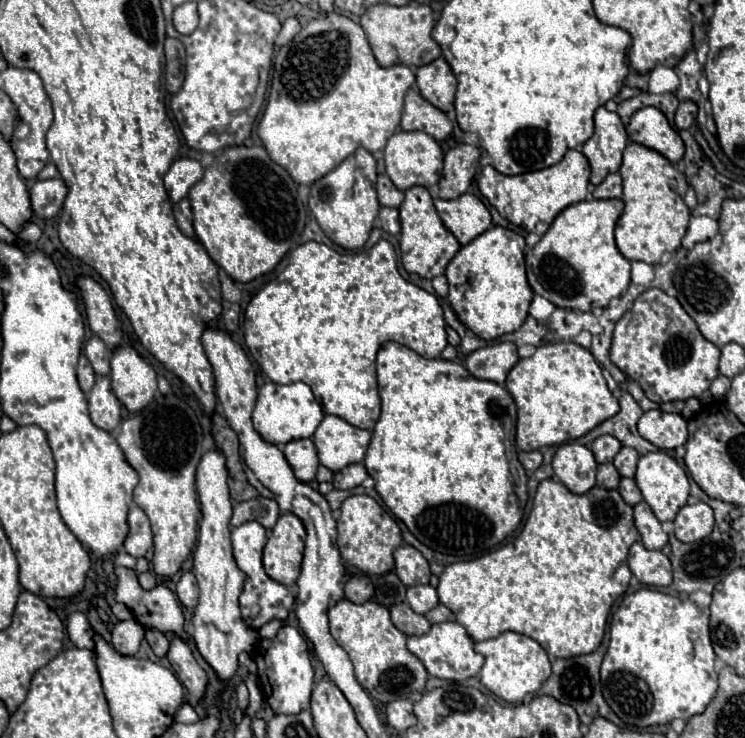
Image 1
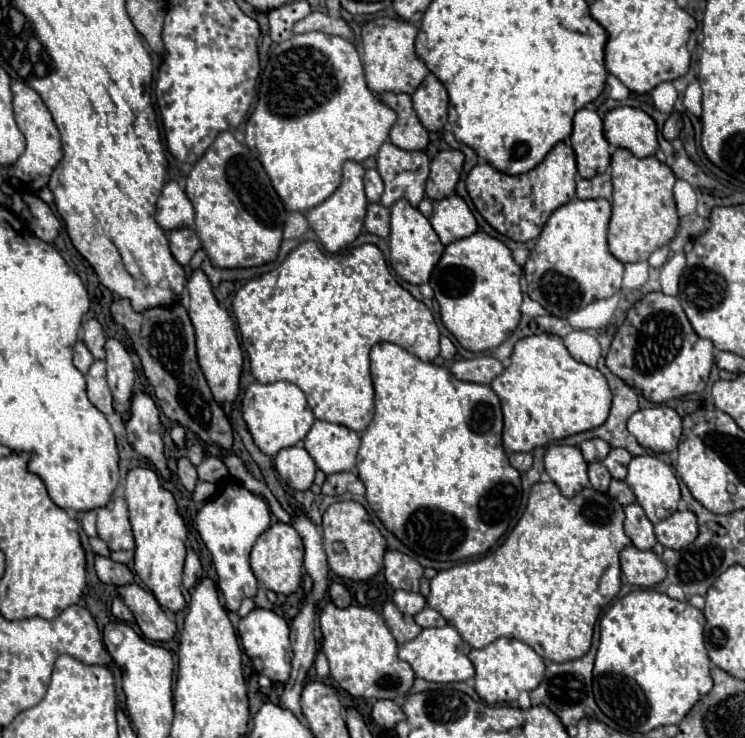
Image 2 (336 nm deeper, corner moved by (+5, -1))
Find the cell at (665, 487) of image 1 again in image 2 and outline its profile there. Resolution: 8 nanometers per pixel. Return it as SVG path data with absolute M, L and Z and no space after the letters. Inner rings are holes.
M650 455L632 457L626 483L634 491L636 503L642 505L646 517L652 523L658 523L676 513L680 485L674 471L664 461Z

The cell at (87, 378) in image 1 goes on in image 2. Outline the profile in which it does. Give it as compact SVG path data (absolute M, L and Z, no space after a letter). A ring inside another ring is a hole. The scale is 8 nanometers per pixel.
M76 341L76 345L74 345L74 365L76 365L76 369L80 373L88 373L92 361L94 361L94 357L88 351L88 347L82 341Z

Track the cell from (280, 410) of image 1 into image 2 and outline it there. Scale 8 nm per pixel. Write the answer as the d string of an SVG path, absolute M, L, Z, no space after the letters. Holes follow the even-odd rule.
M276 381L276 383L268 383L268 385L254 383L254 385L250 385L250 391L252 391L250 403L246 401L249 400L248 397L244 397L242 400L242 419L248 427L254 443L258 445L258 449L262 453L274 457L280 449L292 447L306 437L306 433L310 431L310 427L314 423L314 413L300 387L296 387L288 381Z

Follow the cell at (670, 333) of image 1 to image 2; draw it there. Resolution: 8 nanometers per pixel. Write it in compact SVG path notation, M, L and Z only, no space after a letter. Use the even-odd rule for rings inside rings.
M648 293L638 303L632 305L632 309L626 313L624 323L614 335L614 341L610 345L610 351L606 355L606 367L620 377L628 387L636 387L642 391L642 395L652 403L664 403L670 399L678 399L688 393L702 393L702 389L708 383L710 369L714 365L712 357L714 345L708 339L702 339L692 329L680 301L676 297L664 295L664 293Z

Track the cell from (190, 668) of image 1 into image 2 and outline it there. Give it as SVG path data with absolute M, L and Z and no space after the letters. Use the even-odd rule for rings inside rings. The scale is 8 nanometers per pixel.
M130 583L118 587L118 593L132 611L144 637L152 641L170 641L174 637L176 623L170 619L168 613L164 613L164 609L160 609L150 591L142 589L138 583Z

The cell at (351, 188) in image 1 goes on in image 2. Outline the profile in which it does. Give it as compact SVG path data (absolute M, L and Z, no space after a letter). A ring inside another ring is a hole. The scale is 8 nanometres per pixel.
M346 161L340 187L324 203L316 205L314 209L310 209L306 213L306 219L308 219L310 227L314 229L314 233L318 235L318 239L322 241L322 245L328 253L338 253L340 249L350 245L362 229L364 215L366 215L366 205L368 205L362 179L364 179L364 167L356 161Z

